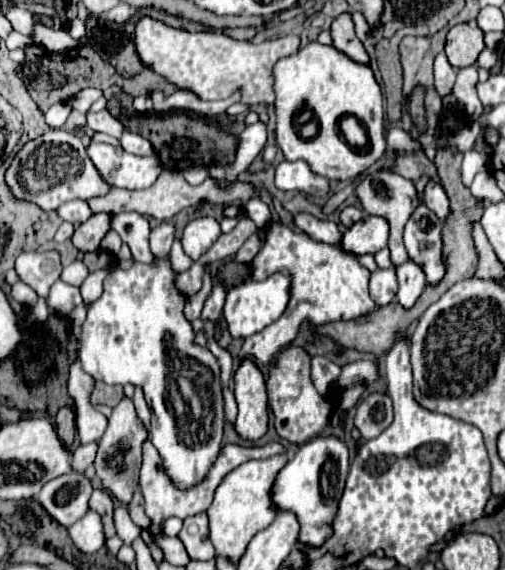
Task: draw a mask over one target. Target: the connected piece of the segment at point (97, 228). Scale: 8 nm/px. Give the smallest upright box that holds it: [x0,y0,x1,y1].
[74,213,110,251]

